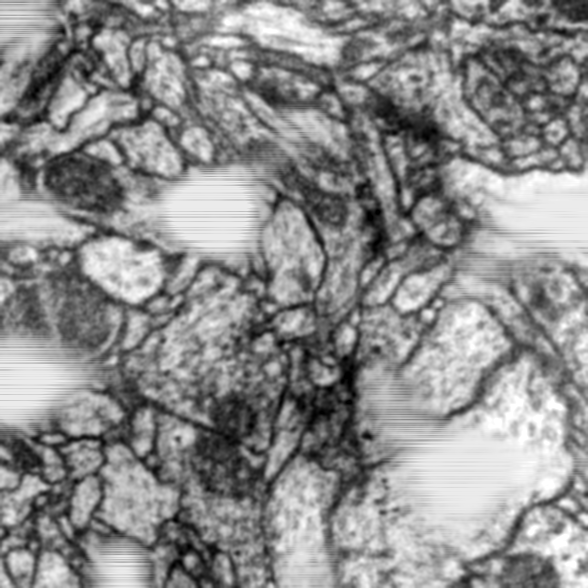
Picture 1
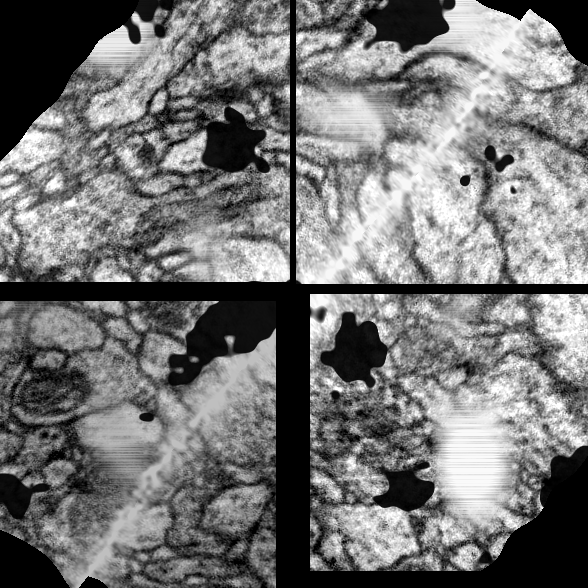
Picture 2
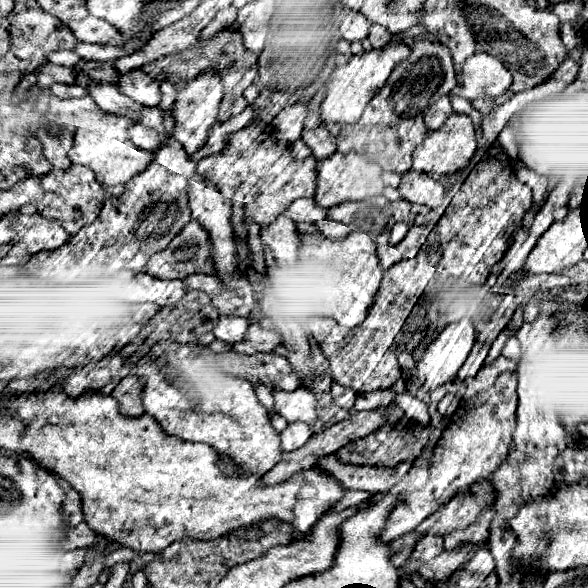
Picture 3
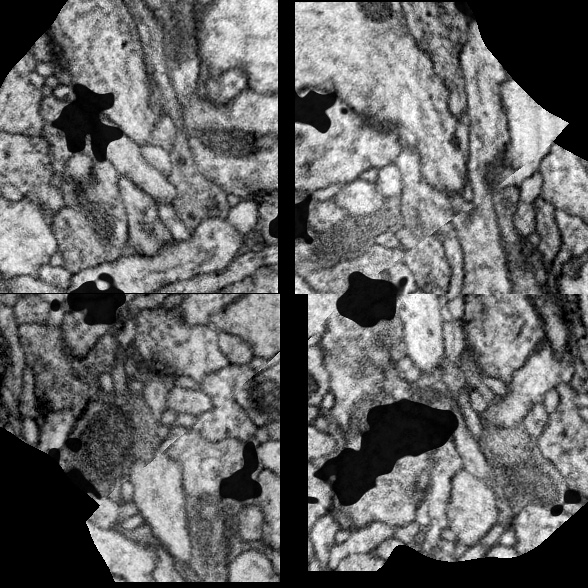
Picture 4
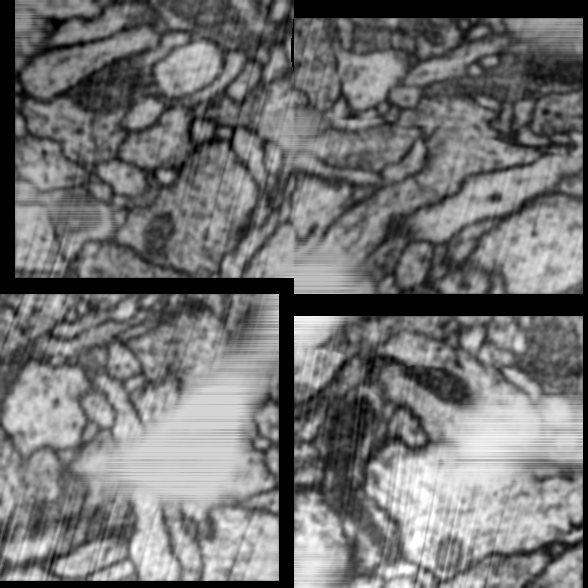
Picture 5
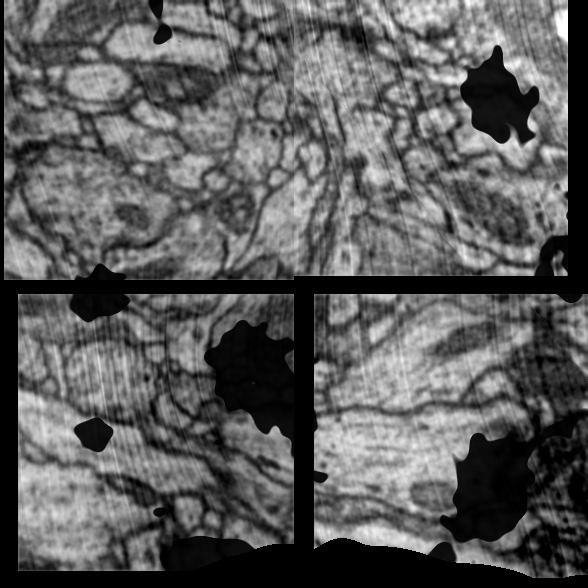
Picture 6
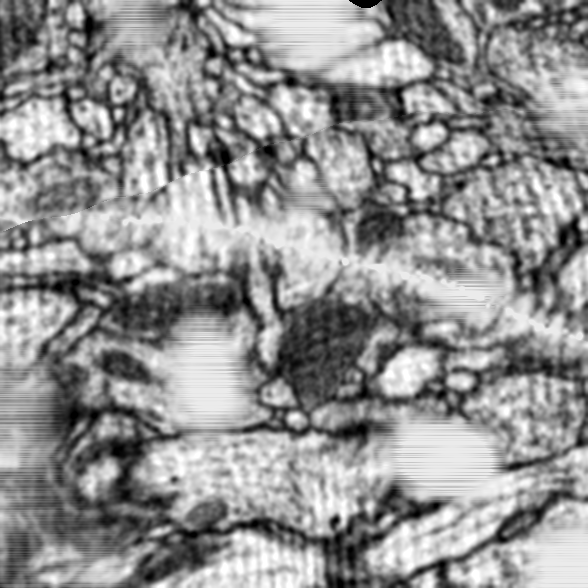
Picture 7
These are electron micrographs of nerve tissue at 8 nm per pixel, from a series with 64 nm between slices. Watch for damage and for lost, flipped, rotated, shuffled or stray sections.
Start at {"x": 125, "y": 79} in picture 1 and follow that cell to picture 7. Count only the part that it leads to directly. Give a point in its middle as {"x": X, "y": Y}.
{"x": 587, "y": 179}

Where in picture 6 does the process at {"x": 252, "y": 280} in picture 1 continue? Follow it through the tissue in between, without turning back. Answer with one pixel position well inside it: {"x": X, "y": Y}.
{"x": 276, "y": 177}

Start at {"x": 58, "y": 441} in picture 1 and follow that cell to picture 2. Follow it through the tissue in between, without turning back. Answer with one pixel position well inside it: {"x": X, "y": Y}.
{"x": 239, "y": 546}

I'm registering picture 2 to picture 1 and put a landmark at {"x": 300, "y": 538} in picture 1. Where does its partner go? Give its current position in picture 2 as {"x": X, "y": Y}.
{"x": 530, "y": 422}

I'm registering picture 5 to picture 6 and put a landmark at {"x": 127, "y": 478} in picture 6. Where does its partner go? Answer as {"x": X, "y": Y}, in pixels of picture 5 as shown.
{"x": 484, "y": 220}

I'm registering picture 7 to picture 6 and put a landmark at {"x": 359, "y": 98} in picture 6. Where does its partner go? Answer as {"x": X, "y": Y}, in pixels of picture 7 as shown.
{"x": 157, "y": 88}

